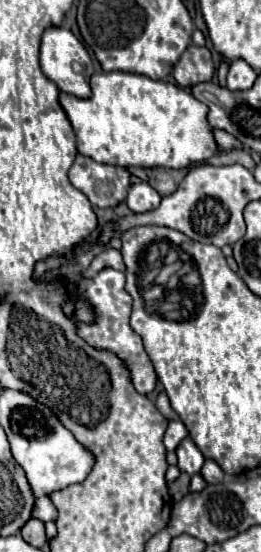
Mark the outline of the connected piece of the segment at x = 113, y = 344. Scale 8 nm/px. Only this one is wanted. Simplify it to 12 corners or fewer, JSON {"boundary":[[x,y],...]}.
{"boundary":[[119,270],[81,278],[77,294],[95,320],[79,336],[129,370],[139,394],[157,376],[141,336],[129,326],[131,296]]}

